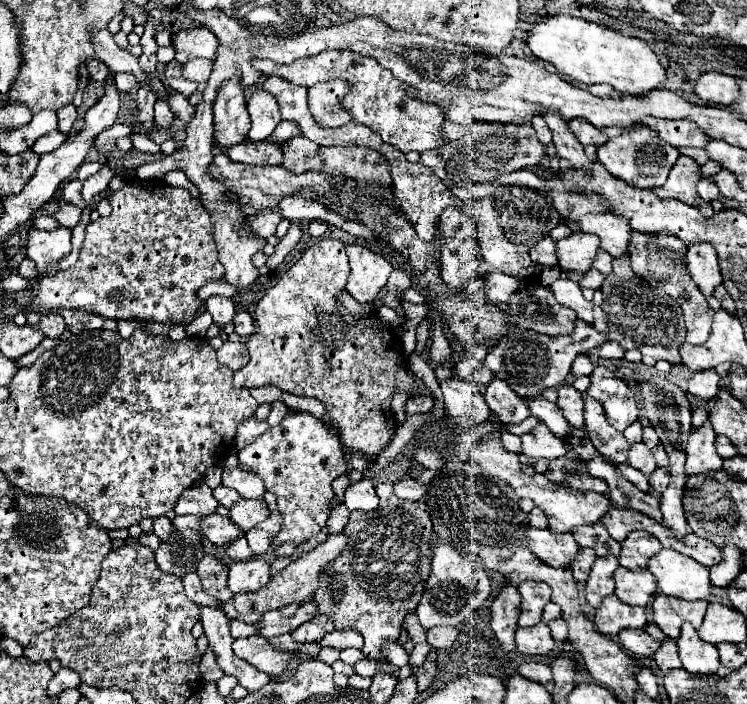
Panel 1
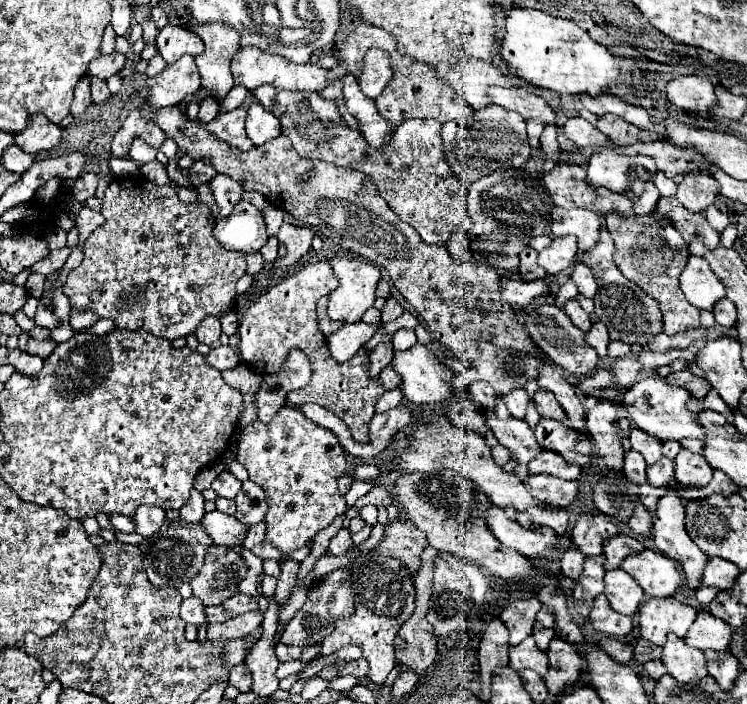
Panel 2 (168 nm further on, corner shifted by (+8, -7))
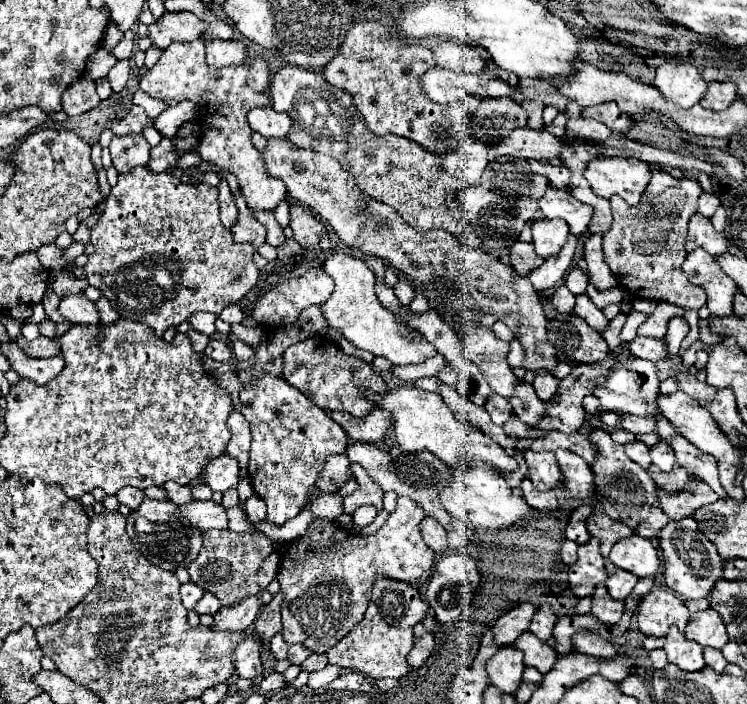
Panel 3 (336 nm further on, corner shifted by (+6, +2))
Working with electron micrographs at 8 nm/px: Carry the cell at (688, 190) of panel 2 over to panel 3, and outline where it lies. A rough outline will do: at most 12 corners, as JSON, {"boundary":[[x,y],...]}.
{"boundary":[[704,192],[698,200],[698,212],[712,218],[720,206],[720,200],[710,192]]}

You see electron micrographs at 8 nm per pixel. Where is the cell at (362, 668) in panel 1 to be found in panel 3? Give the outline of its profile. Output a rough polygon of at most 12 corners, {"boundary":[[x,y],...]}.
{"boundary":[[328,664],[324,670],[312,672],[310,688],[328,686],[340,676],[340,668]]}

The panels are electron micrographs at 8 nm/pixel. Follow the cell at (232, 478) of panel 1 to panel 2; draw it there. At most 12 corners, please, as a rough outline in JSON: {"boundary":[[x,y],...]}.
{"boundary":[[228,471],[214,479],[212,489],[220,497],[234,499],[242,481]]}

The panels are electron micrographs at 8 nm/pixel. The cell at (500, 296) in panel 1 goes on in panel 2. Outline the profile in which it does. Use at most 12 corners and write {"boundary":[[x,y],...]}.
{"boundary":[[550,275],[540,281],[508,281],[502,297],[522,307],[546,293]]}

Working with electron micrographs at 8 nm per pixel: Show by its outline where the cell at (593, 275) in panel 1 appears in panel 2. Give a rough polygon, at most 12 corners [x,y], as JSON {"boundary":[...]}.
{"boundary":[[566,281],[556,295],[556,305],[562,307],[568,299],[578,297],[574,281]]}

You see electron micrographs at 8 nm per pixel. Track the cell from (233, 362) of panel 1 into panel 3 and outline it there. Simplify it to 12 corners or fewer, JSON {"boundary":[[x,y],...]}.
{"boundary":[[218,336],[208,342],[204,354],[216,362],[230,362],[232,348]]}

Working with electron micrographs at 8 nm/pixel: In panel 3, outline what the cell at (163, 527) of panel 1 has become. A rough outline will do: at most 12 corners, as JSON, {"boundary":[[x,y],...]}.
{"boundary":[[124,488],[116,492],[120,504],[136,510],[146,498],[142,490]]}

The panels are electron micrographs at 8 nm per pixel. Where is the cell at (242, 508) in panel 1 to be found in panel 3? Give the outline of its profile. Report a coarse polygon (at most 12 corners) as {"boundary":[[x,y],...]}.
{"boundary":[[212,500],[178,510],[202,532],[228,528],[226,510]]}

